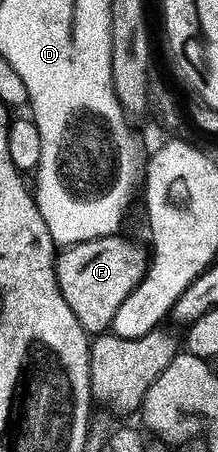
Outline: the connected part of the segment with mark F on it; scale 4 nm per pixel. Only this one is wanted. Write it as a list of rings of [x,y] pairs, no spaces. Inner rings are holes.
[[[117,234],[67,247],[55,261],[61,294],[91,336],[101,336],[113,327],[116,314],[149,270],[147,251],[145,254],[138,245],[122,237]]]

